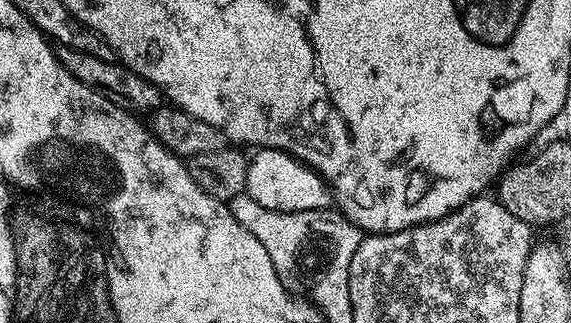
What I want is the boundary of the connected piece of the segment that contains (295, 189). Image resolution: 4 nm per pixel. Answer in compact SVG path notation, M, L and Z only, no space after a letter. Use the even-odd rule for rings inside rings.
M256 149L250 155L247 164L245 192L265 208L287 212L321 210L330 207L333 202L333 191L327 179L314 167L290 154L288 150Z

